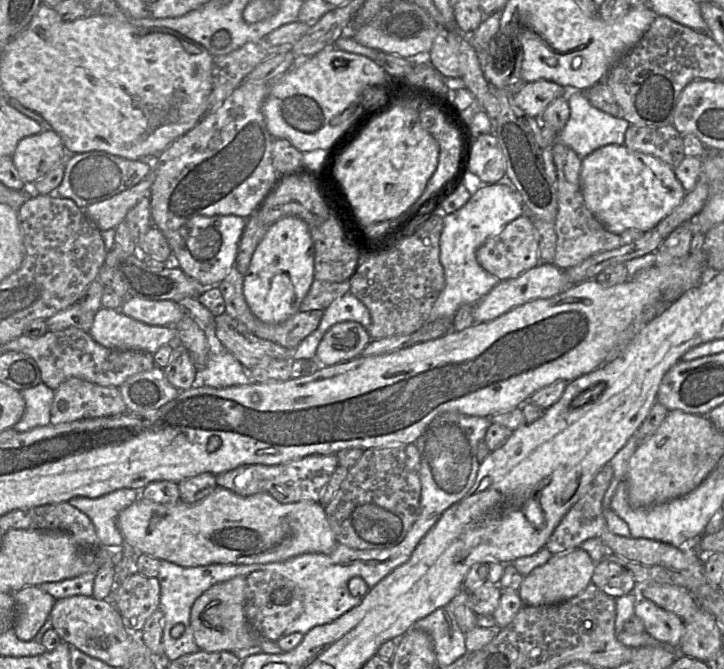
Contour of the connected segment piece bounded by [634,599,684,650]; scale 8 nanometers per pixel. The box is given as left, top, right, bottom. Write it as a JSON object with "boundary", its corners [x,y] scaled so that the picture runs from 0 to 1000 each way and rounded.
{"boundary":[[[892,895],[878,898],[876,921],[887,928],[890,945],[919,966],[936,972],[945,945],[945,930],[939,922]]]}

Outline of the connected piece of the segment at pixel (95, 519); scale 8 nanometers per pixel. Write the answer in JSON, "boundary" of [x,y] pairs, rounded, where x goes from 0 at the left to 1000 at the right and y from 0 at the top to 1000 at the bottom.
{"boundary":[[[169,729],[135,744],[102,743],[94,752],[124,774],[138,815],[167,816],[171,806],[160,783],[162,771],[193,738],[195,731]]]}

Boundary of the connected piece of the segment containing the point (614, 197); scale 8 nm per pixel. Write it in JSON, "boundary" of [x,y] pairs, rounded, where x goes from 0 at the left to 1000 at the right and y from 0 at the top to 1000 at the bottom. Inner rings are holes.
{"boundary":[[[847,215],[833,218],[819,226],[816,230],[804,238],[804,247],[801,256],[801,278],[808,305],[814,312],[814,315],[829,332],[829,335],[834,339],[836,344],[852,351],[856,351],[860,345],[867,342],[881,344],[887,348],[899,344],[916,326],[924,321],[934,309],[939,306],[948,288],[939,271],[932,263],[931,253],[925,250],[923,245],[920,245],[919,242],[913,241],[912,238],[903,233],[874,226],[866,221],[863,217],[847,217]]]}

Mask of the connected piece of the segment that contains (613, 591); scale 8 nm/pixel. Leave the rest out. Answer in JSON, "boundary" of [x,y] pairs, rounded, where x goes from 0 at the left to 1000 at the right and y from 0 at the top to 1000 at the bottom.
{"boundary":[[[836,837],[822,843],[815,873],[848,897],[873,886],[877,877],[876,864],[866,851]]]}

